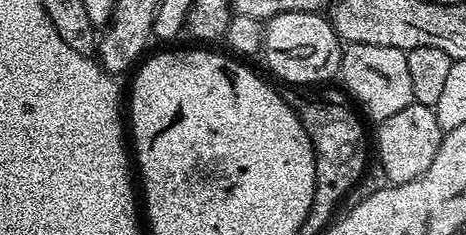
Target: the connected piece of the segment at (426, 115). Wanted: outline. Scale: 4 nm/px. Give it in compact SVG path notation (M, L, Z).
M422 103L407 105L407 109L399 109L391 117L380 120L377 127L377 159L381 162L381 171L390 184L415 181L431 169L431 161L435 161L435 153L439 153L439 145L443 132L437 120L436 110Z

